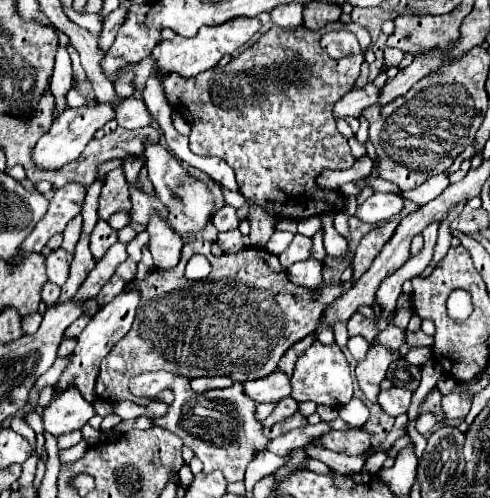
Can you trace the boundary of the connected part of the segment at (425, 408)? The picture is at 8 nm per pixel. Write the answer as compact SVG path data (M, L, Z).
M434 386L426 394L426 398L424 398L418 414L424 414L424 412L432 412L436 416L436 422L444 422L446 420L446 416L442 414L442 406L440 406L440 390L438 390L438 386Z

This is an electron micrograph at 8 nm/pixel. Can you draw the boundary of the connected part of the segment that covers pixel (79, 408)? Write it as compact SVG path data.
M76 388L54 394L50 406L44 410L44 428L52 436L80 430L92 416L94 408L86 402Z

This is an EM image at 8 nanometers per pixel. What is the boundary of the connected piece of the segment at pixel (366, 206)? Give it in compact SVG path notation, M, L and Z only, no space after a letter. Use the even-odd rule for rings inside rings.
M374 192L360 206L356 206L354 218L362 220L362 222L368 222L368 224L384 222L384 220L390 220L392 216L400 214L402 202L404 202L404 198L400 194L380 194L380 192Z

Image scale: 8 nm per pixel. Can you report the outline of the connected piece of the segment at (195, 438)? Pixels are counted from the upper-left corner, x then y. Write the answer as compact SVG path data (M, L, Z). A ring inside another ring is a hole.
M146 372L130 378L130 392L137 397L155 399L162 390L174 392L174 402L168 406L166 416L152 418L152 424L158 428L172 430L182 438L198 460L204 464L204 472L214 472L216 468L224 472L228 482L244 480L244 470L256 452L266 450L266 436L262 434L262 424L254 418L256 404L242 392L242 384L234 384L224 390L194 392L190 380L180 374L168 372Z

